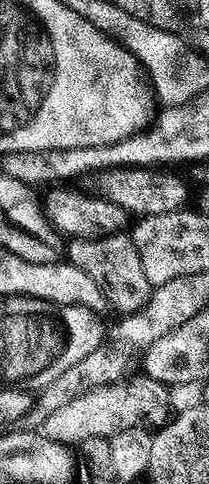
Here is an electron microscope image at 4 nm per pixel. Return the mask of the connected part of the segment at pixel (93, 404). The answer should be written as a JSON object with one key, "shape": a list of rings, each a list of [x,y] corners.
{"shape":[[[126,376],[121,381],[93,387],[83,394],[55,405],[51,414],[43,420],[41,433],[64,446],[73,447],[92,436],[109,438],[111,434],[139,425],[149,410],[162,406],[166,402],[168,387],[165,382],[157,382],[145,376]]]}

